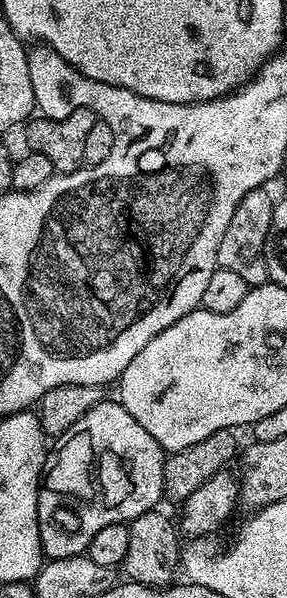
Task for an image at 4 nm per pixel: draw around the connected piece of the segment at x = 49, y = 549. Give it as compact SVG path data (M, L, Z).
M100 399L95 406L69 431L54 438L47 454L47 462L43 465L43 475L39 482L39 534L43 556L47 559L65 559L86 554L93 535L101 531L101 527L130 523L149 510L156 508L164 500L163 496L163 458L164 449L125 411L118 400Z

